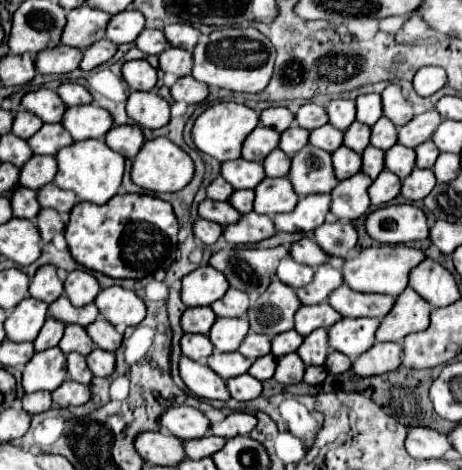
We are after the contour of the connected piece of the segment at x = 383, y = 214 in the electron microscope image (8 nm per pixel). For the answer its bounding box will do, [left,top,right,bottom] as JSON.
[366,204,430,244]

